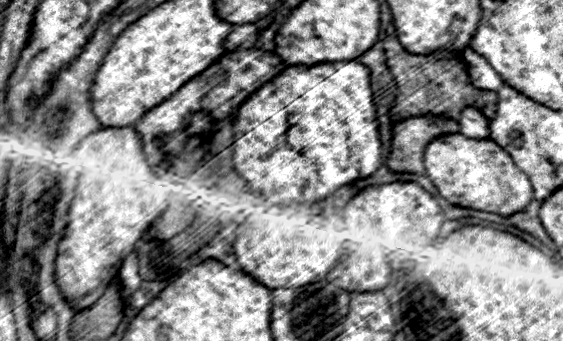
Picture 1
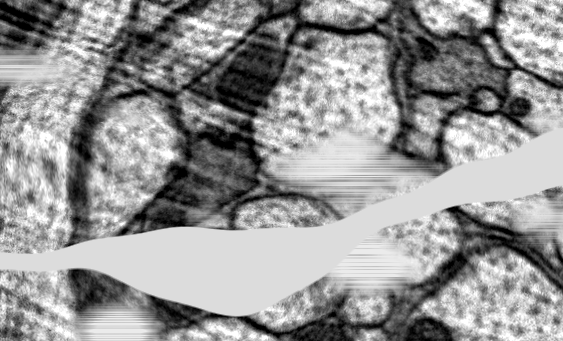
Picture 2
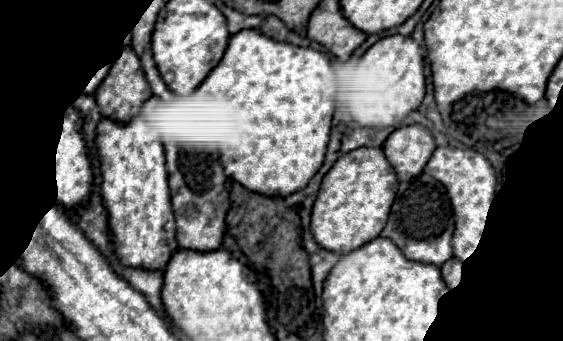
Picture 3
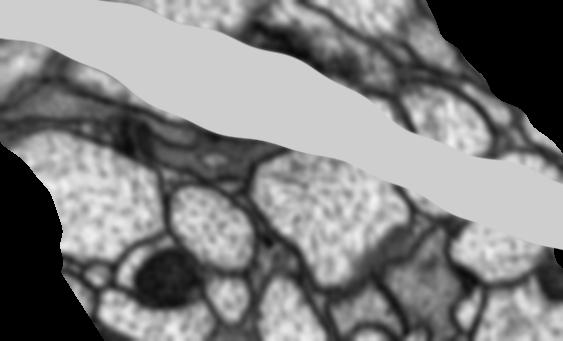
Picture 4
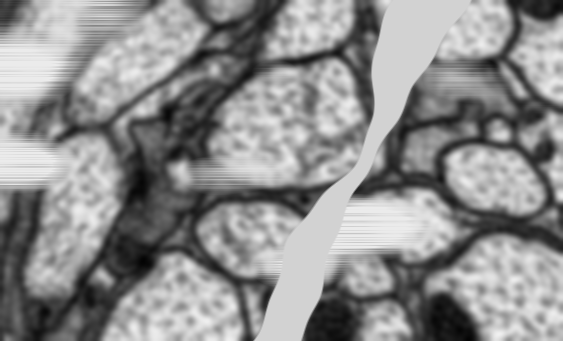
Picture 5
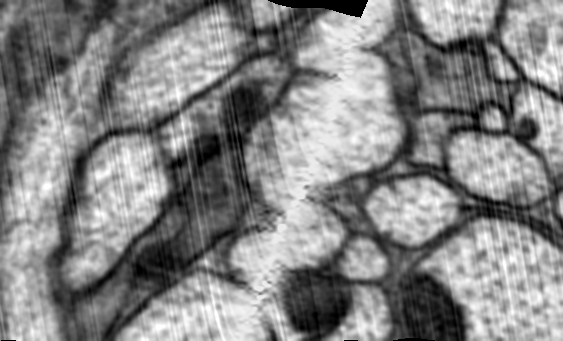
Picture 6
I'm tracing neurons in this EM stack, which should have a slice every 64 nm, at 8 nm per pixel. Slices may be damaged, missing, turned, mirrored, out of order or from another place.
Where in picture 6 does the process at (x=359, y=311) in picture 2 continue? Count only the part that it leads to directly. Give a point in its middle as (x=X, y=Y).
(x=363, y=259)

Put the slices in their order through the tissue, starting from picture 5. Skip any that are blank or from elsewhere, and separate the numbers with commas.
5, 1, 4, 6, 3, 2

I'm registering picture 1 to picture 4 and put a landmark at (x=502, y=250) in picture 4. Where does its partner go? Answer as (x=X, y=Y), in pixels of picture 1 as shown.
(x=441, y=3)

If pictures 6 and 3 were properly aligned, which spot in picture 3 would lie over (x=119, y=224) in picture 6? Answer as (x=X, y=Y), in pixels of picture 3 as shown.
(x=244, y=329)

